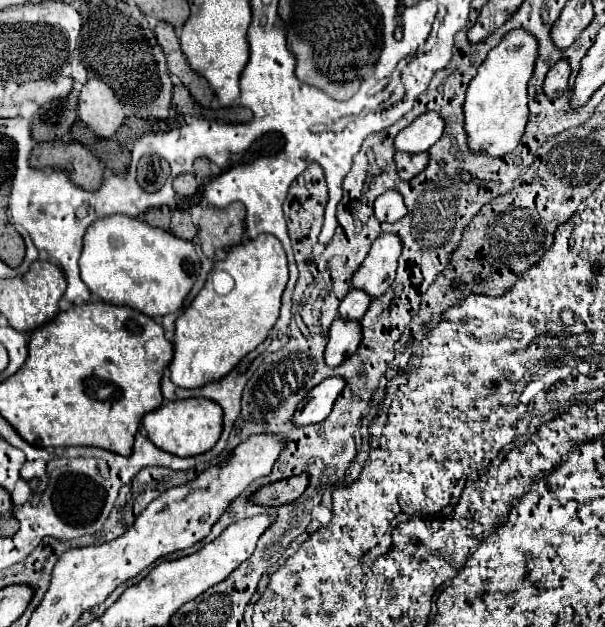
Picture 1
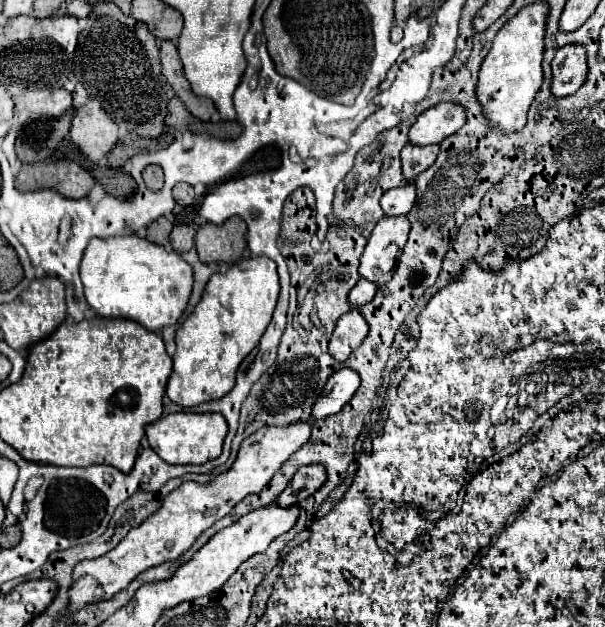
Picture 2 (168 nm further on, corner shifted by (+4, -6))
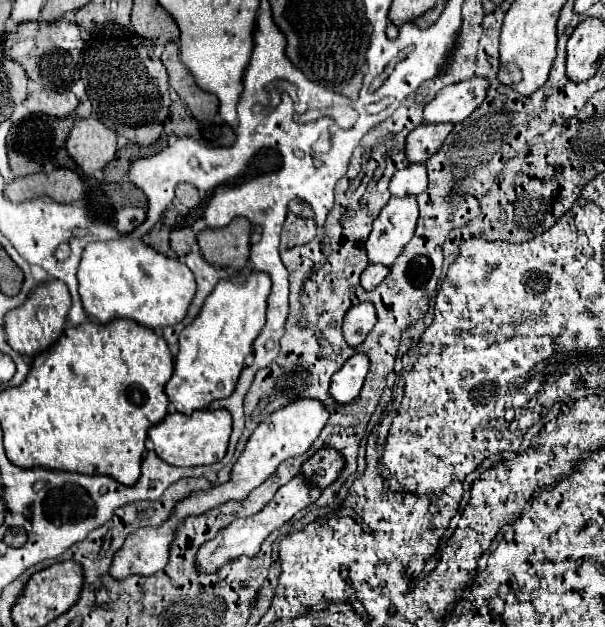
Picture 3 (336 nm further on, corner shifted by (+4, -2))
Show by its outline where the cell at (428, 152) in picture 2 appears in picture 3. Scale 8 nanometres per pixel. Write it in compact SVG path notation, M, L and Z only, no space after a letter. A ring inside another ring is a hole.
M450 123L438 125L418 125L406 137L406 159L408 163L426 163L444 143L446 135L452 131Z

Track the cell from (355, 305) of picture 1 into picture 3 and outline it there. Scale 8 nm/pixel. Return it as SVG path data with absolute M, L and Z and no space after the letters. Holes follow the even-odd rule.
M368 265L364 269L364 273L360 275L360 285L366 289L366 291L372 291L374 287L380 285L380 281L388 275L388 267L382 267L382 265Z

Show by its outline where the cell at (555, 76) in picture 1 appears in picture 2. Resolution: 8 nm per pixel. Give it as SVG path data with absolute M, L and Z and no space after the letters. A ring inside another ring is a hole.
M564 45L552 61L552 93L556 97L576 93L588 77L586 49L582 45Z

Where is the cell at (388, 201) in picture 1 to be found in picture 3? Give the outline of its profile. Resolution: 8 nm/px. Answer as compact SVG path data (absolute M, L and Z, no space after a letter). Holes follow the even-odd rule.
M408 165L406 169L400 169L398 173L394 173L390 181L390 193L394 197L420 195L426 187L428 187L428 179L426 179L424 165Z

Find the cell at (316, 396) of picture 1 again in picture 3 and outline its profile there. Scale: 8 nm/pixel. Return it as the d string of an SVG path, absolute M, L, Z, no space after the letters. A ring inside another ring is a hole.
M362 353L352 355L338 373L332 375L332 383L330 383L330 397L338 403L350 403L352 399L358 397L364 377L370 369L368 357Z

